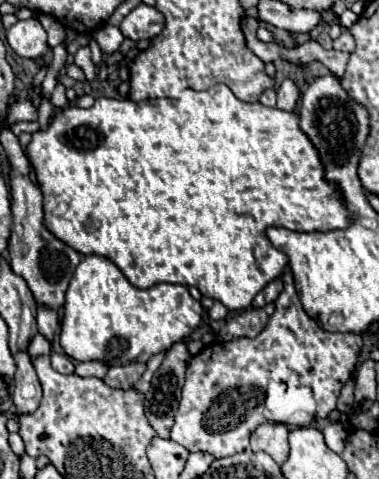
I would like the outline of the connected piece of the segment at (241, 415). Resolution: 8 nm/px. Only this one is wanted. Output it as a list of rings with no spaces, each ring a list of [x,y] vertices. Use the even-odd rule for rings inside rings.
[[[291,269],[281,275],[285,289],[275,301],[275,313],[269,325],[257,337],[239,337],[229,343],[207,345],[197,353],[187,371],[171,439],[187,451],[207,451],[213,457],[227,457],[249,447],[251,433],[269,419],[265,417],[265,395],[269,379],[281,369],[299,373],[301,385],[313,389],[313,421],[327,417],[343,383],[353,375],[363,347],[357,333],[329,333],[317,325],[305,311],[295,291]]]

